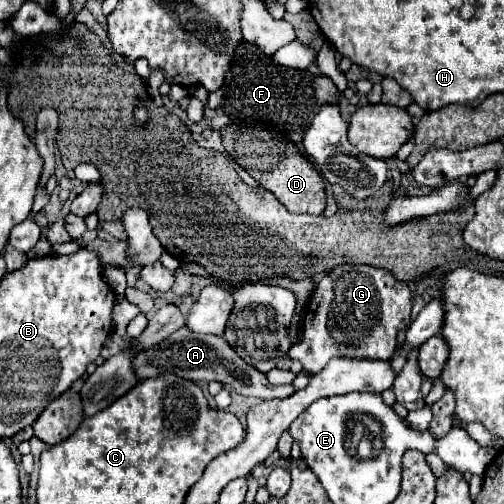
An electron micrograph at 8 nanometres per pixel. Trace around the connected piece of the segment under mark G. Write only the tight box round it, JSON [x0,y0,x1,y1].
[288,265,412,375]

